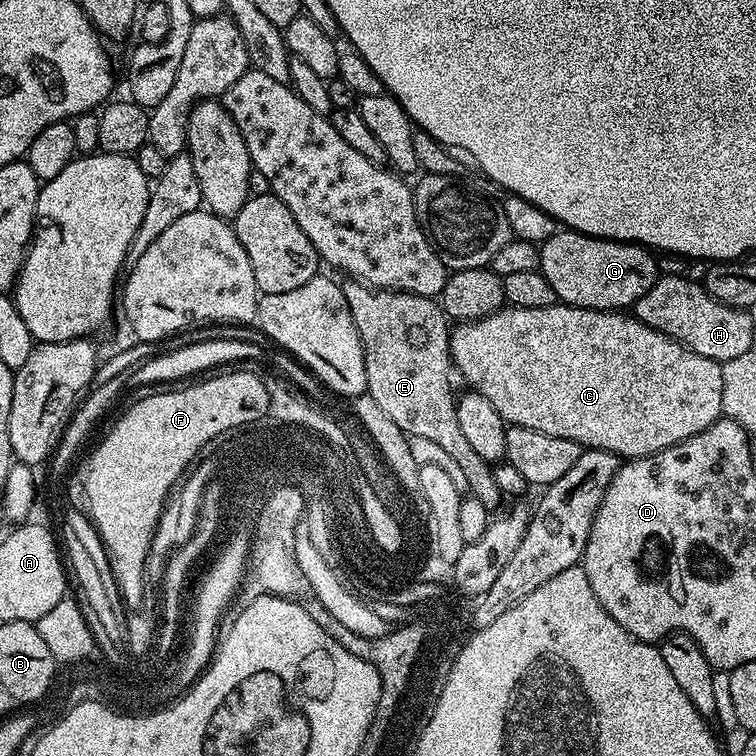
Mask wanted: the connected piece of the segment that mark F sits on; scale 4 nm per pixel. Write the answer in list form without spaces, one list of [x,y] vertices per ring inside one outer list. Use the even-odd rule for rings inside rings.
[[[221,372],[224,372],[221,376],[209,375],[189,383],[186,390],[139,397],[137,404],[130,405],[121,414],[120,421],[105,434],[104,441],[93,450],[92,457],[88,460],[88,473],[82,479],[82,496],[95,527],[95,534],[104,544],[106,568],[115,591],[118,596],[120,591],[120,596],[124,599],[124,608],[136,607],[136,600],[142,599],[146,594],[146,586],[140,580],[140,568],[144,568],[144,548],[148,548],[148,532],[152,532],[157,513],[168,503],[172,476],[184,468],[184,460],[188,460],[188,456],[199,457],[206,444],[216,435],[253,424],[267,414],[270,396],[264,396],[264,388],[260,388],[261,377],[256,372]]]

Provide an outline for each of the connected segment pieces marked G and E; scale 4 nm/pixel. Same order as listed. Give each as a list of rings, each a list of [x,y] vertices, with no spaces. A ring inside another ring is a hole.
[[[557,230],[550,239],[542,245],[539,245],[540,249],[540,267],[539,272],[544,275],[546,282],[550,282],[550,286],[554,286],[554,294],[557,301],[562,304],[572,304],[576,308],[597,308],[603,312],[610,312],[613,310],[628,310],[635,305],[638,298],[642,298],[642,294],[646,294],[646,290],[650,290],[650,286],[654,286],[654,282],[659,280],[662,275],[662,269],[656,265],[657,257],[653,255],[649,249],[634,244],[631,242],[625,242],[622,240],[601,240],[594,236],[587,236],[584,232],[573,232],[571,230]]]
[[[360,281],[343,283],[344,297],[358,327],[366,362],[367,393],[408,436],[430,438],[442,446],[466,473],[470,496],[489,510],[501,507],[502,493],[489,461],[478,458],[462,435],[456,409],[457,393],[452,393],[453,364],[449,350],[450,322],[439,301],[410,292],[372,289]]]

